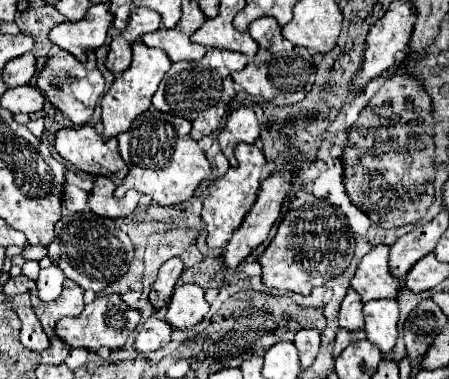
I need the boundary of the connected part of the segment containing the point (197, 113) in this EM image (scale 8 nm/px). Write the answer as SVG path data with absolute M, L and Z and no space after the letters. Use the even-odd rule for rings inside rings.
M209 48L207 54L197 62L175 62L163 76L157 94L153 96L153 106L161 112L169 112L191 120L193 140L213 134L215 130L219 130L227 114L227 106L235 98L231 70L243 70L245 64L247 58L243 54L231 50L217 50L217 48Z

